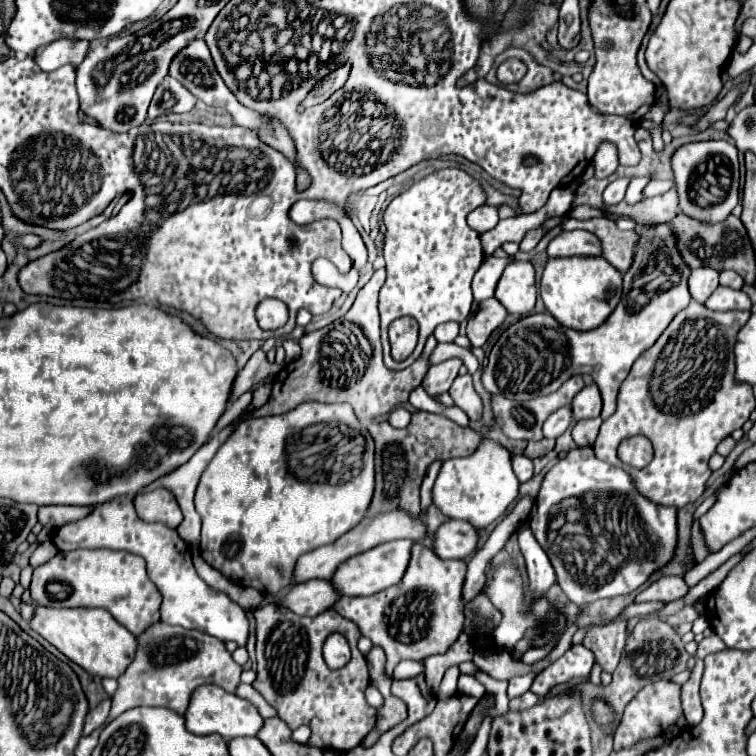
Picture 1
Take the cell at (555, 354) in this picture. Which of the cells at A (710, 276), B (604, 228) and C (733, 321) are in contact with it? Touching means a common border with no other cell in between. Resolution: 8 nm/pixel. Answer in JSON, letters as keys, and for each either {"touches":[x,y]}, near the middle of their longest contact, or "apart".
{"A":{"touches":[688,286]},"B":{"touches":[633,251]},"C":{"touches":[638,357]}}

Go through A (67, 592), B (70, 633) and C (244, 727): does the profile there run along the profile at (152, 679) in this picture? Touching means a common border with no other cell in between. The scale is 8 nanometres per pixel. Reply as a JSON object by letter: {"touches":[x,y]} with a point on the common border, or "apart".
{"A":{"touches":[148,627]},"B":{"touches":[133,658]},"C":{"touches":[203,685]}}

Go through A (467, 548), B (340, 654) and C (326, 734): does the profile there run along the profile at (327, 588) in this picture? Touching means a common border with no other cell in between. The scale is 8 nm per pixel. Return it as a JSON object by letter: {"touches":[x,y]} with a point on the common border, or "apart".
{"A":"apart","B":"apart","C":{"touches":[301,615]}}

